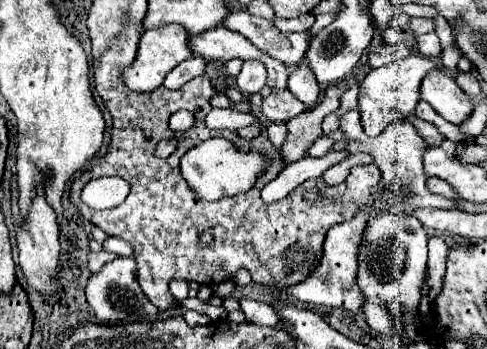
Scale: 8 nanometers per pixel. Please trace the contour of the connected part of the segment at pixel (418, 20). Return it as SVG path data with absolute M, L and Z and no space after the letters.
M411 17L411 25L409 25L409 33L411 35L423 35L423 33L431 33L435 31L435 23L433 19L423 19L423 17Z

